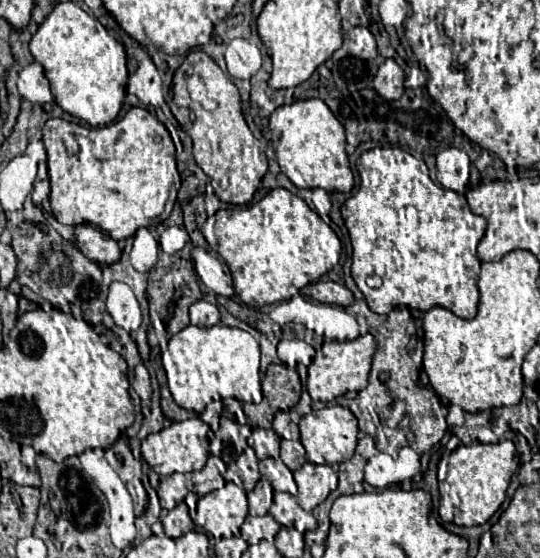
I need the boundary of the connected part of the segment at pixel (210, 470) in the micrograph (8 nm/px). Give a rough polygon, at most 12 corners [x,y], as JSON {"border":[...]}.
{"border":[[211,455],[204,469],[192,473],[194,493],[202,497],[227,482]]}

